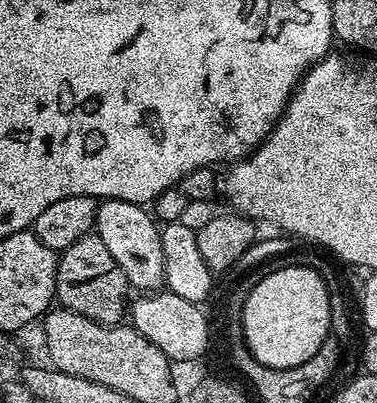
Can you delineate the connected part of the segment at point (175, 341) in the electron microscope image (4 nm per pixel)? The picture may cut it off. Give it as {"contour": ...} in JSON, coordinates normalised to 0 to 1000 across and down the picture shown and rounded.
{"contour":[[[408,725],[377,734],[366,752],[347,757],[340,789],[358,819],[403,844],[424,873],[435,873],[454,901],[467,896],[525,893],[557,859],[557,809],[546,801],[538,762],[523,749],[477,744],[477,734],[448,725]]]}

